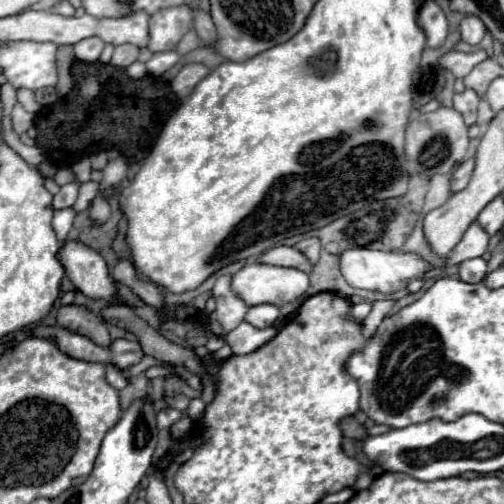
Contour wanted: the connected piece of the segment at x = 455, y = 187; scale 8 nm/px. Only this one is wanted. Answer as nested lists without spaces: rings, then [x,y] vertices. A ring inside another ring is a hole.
[[[467,159],[467,161],[463,161],[463,163],[453,171],[453,175],[451,175],[451,191],[453,191],[453,193],[455,193],[455,191],[461,191],[461,189],[469,183],[471,173],[473,173],[473,167],[475,167],[475,159]]]

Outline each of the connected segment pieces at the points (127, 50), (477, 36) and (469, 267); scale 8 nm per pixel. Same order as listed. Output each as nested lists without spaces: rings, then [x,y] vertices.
[[[119,45],[119,47],[115,47],[111,65],[115,65],[115,67],[129,67],[131,63],[137,61],[137,55],[139,55],[137,47],[133,47],[133,45]]]
[[[467,15],[463,17],[461,21],[461,27],[459,27],[459,33],[461,33],[461,39],[469,45],[477,45],[481,43],[483,35],[485,35],[485,25],[481,23],[481,19],[477,19],[475,15]]]
[[[477,257],[477,259],[469,259],[469,261],[463,261],[459,265],[459,277],[461,281],[465,283],[479,283],[483,281],[487,275],[487,263],[485,259]]]

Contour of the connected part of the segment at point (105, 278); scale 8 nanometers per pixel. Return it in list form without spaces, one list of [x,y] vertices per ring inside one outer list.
[[[77,239],[65,241],[57,253],[67,277],[71,283],[87,297],[111,301],[115,295],[113,279],[109,277],[107,265],[103,257],[89,249],[87,245],[79,243]]]

